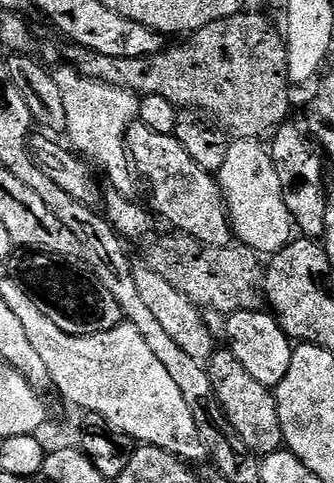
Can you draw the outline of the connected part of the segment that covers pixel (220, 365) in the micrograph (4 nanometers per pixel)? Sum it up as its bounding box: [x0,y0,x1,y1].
[206,348,284,457]

